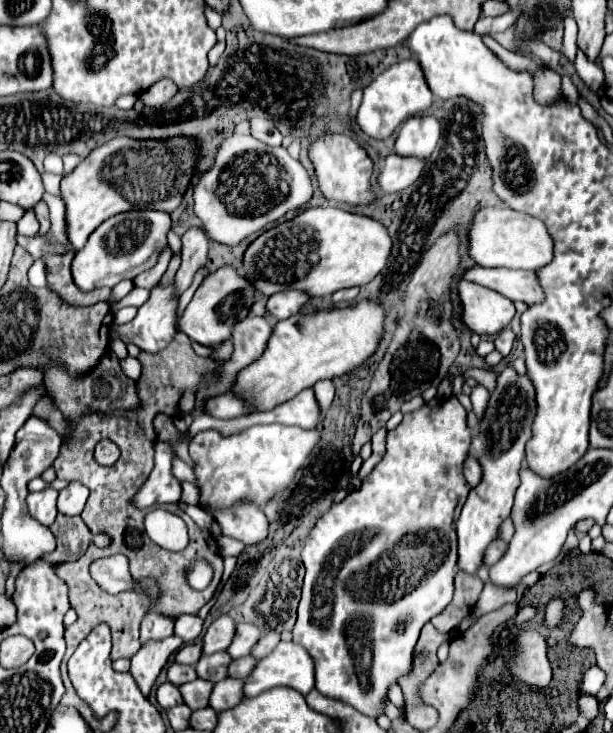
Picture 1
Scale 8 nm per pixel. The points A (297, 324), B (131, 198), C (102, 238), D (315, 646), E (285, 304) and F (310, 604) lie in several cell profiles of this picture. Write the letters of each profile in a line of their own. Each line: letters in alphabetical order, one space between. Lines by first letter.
A
B
C
D F
E

